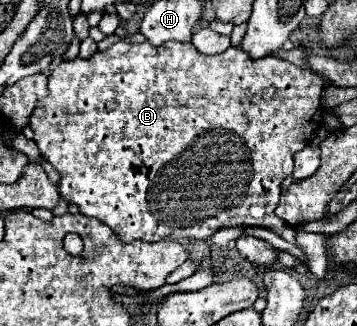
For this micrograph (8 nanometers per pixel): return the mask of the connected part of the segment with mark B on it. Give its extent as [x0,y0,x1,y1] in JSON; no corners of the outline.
[30,41,324,243]

